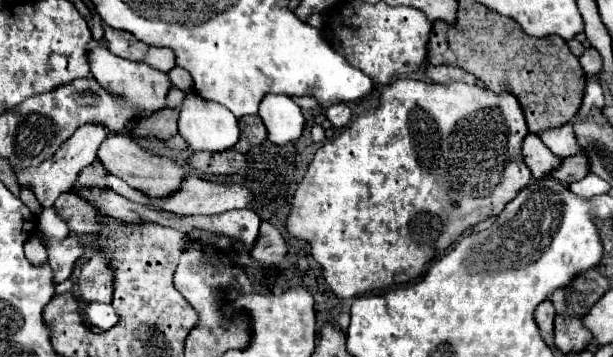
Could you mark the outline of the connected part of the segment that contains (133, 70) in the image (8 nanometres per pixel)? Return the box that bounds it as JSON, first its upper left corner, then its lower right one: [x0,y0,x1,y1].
[88,48,172,116]

